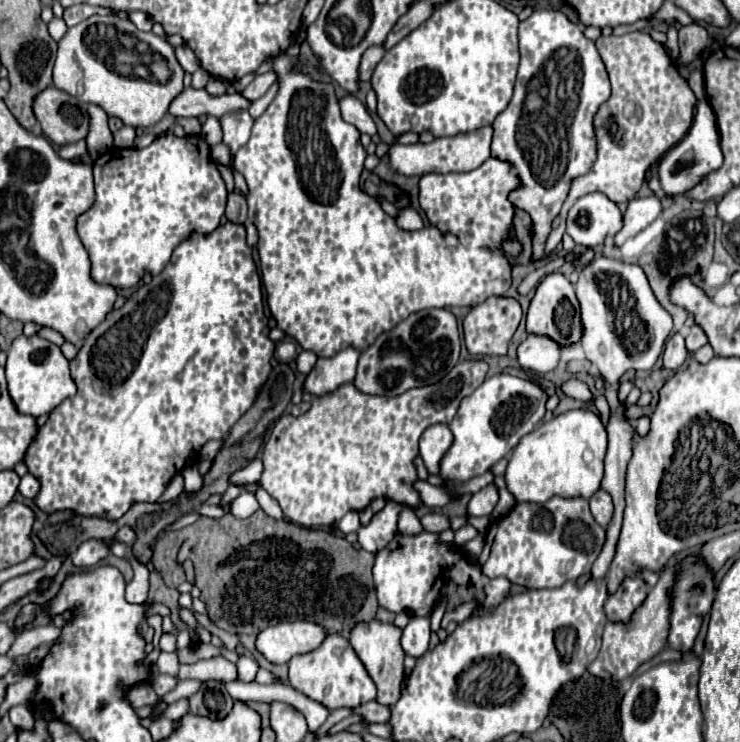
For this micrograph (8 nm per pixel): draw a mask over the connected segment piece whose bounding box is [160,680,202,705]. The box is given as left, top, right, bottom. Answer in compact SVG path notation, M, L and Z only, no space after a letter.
M183 680L178 682L176 687L160 698L161 702L169 705L181 698L191 697L201 687L202 682L198 680Z

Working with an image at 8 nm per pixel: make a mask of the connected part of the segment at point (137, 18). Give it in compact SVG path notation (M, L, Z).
M133 11L128 13L128 18L139 30L151 31L153 27L153 20L147 14L140 11Z

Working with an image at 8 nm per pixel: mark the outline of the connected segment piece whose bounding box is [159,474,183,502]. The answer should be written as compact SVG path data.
M177 474L177 476L171 480L169 488L165 490L165 494L163 494L163 498L161 498L159 502L165 502L165 500L173 500L173 498L177 498L177 496L181 494L181 490L183 490L183 478Z

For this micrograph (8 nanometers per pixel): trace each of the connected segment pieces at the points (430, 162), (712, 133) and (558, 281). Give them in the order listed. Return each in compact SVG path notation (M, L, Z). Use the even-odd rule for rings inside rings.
M485 126L485 128L477 128L473 132L467 134L457 134L457 136L443 136L443 138L435 138L429 144L417 142L417 144L395 144L389 150L389 158L391 158L391 166L405 176L421 176L427 172L469 172L477 166L481 166L489 156L491 156L491 138L493 138L493 126Z
M699 100L697 110L695 110L695 120L693 120L689 132L659 162L659 178L661 178L663 190L665 190L667 196L685 194L703 176L717 170L721 164L723 164L723 154L721 154L721 148L719 148L719 134L717 134L717 124L715 124L713 110L711 110L707 100Z
M559 272L547 274L529 304L527 312L527 334L541 334L549 336L561 346L569 346L581 340L581 318L579 318L579 302L575 298L573 284Z

